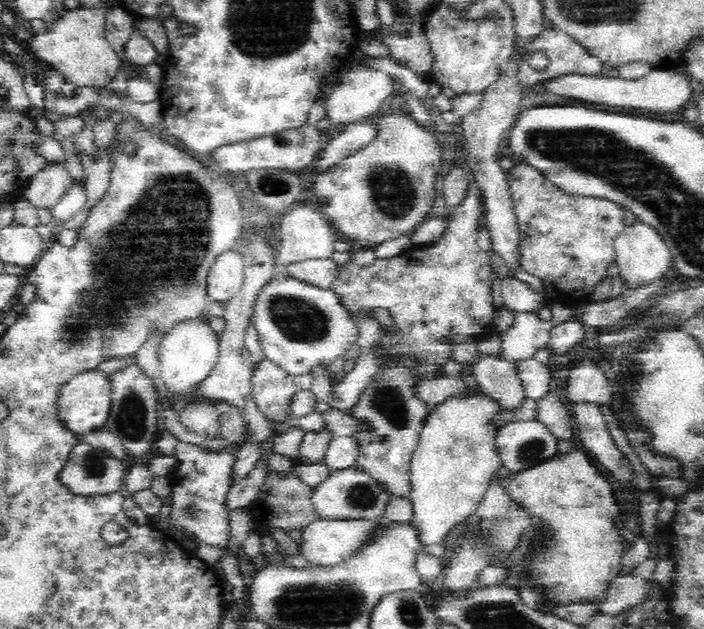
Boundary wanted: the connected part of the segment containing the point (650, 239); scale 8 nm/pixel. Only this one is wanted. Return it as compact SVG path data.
M636 219L632 226L624 226L622 232L618 232L615 246L615 263L619 268L619 276L624 280L627 288L638 288L642 284L648 284L664 274L668 274L673 258L669 246L662 235L652 226Z

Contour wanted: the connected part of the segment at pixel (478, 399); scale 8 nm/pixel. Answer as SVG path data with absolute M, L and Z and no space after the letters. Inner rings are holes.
M469 391L466 398L446 400L440 406L433 407L425 418L424 428L420 434L419 444L410 456L410 501L413 507L411 523L420 531L424 545L443 544L444 539L456 526L467 523L467 518L474 515L484 497L486 488L495 478L498 464L498 453L494 452L496 427L490 422L501 412L498 402L481 392Z

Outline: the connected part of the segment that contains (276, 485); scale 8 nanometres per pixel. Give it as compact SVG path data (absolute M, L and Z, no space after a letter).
M296 465L293 471L280 474L276 471L268 473L267 479L260 487L257 500L250 505L252 511L252 519L254 527L252 530L265 533L269 527L279 527L281 530L289 534L289 531L295 529L296 531L302 530L306 524L318 520L318 516L314 511L311 504L313 487L302 483L296 475Z

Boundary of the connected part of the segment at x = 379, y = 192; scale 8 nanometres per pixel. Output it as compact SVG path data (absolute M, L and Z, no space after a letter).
M408 107L388 108L386 114L382 114L380 118L374 114L369 121L378 130L376 138L320 173L312 189L312 195L316 198L313 204L317 210L329 219L332 227L336 226L340 230L345 240L357 246L366 242L380 245L400 235L412 235L425 217L431 215L436 198L436 174L441 170L441 144L434 137L432 129L412 119Z

